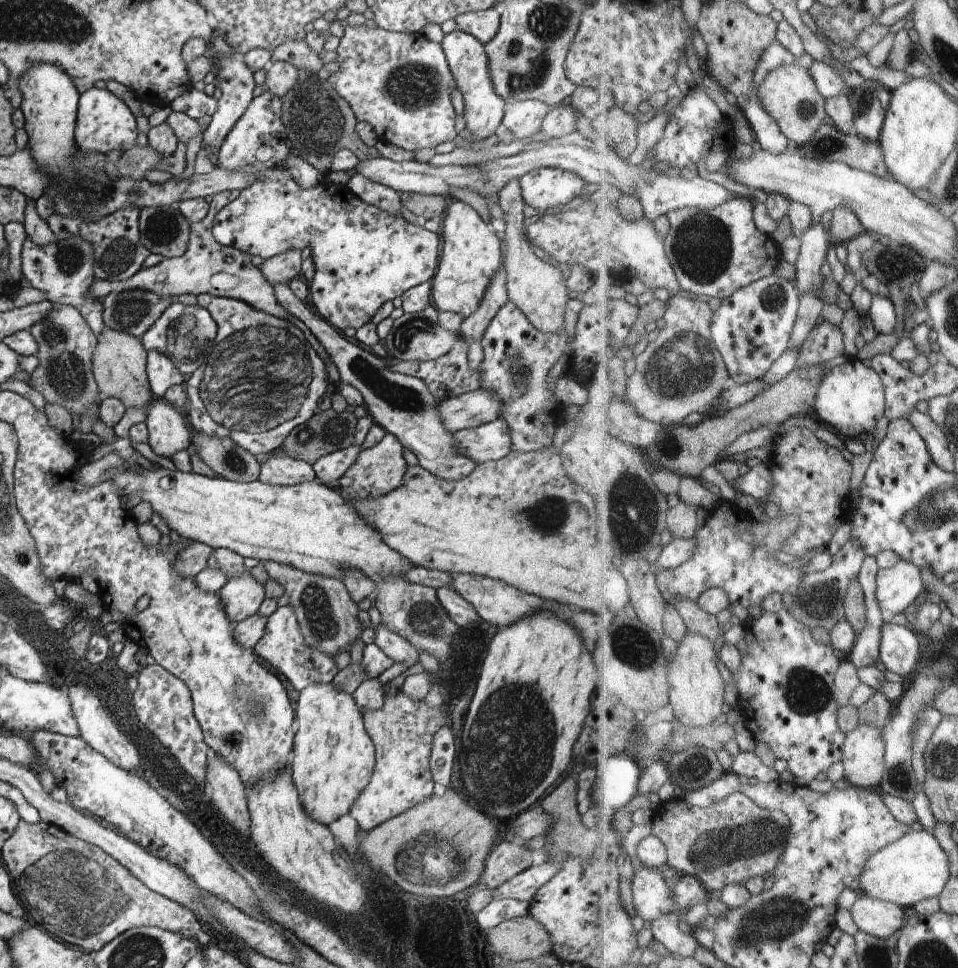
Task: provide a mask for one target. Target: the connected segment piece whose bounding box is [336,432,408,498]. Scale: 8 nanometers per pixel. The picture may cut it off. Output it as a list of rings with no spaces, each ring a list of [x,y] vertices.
[[[388,432],[375,446],[360,451],[356,462],[348,468],[348,472],[344,474],[336,487],[345,487],[349,493],[357,493],[362,498],[382,496],[382,494],[388,494],[400,486],[407,468],[408,464],[404,459],[404,446],[400,444],[400,440],[394,434]]]

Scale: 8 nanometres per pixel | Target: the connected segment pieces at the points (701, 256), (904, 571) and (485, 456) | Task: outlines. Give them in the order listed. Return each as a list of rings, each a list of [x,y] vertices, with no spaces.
[[[738,195],[716,208],[686,207],[669,214],[673,226],[667,237],[667,251],[670,252],[685,293],[726,300],[757,281],[776,275],[776,268],[785,260],[785,253],[782,245],[778,244],[771,234],[766,234],[758,228],[754,216],[756,205],[754,200],[751,202],[744,195]]]
[[[902,560],[894,568],[882,569],[878,580],[878,600],[886,612],[905,614],[927,592],[922,568]]]
[[[504,418],[454,433],[456,450],[478,462],[496,461],[512,451],[510,426]]]

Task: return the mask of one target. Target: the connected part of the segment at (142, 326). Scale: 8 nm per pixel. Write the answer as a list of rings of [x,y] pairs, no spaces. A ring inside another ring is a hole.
[[[140,288],[109,293],[104,300],[105,328],[141,338],[175,300]]]

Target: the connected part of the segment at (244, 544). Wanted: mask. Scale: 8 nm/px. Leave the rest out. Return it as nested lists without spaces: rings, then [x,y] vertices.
[[[156,465],[156,470],[145,470],[142,474],[133,474],[126,470],[123,475],[114,474],[111,480],[118,486],[116,494],[126,496],[138,494],[143,502],[152,504],[152,511],[158,512],[170,530],[177,532],[180,537],[188,538],[192,542],[203,543],[211,548],[227,549],[242,558],[254,558],[259,561],[282,562],[292,568],[322,574],[322,576],[334,576],[342,579],[344,570],[356,568],[361,574],[376,580],[378,576],[402,576],[408,571],[410,561],[388,547],[382,539],[382,534],[366,524],[358,512],[352,508],[350,502],[346,502],[336,487],[328,487],[317,479],[311,482],[302,482],[293,486],[270,485],[264,482],[232,482],[223,477],[209,478],[195,474],[194,472],[171,472],[166,468]]]

